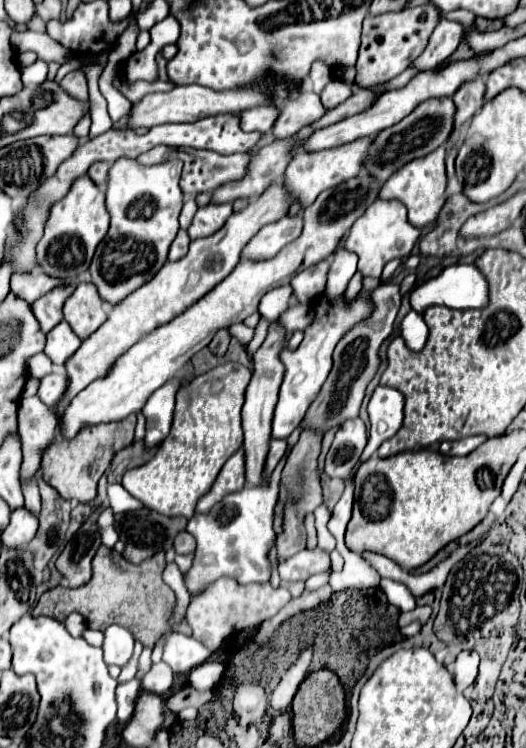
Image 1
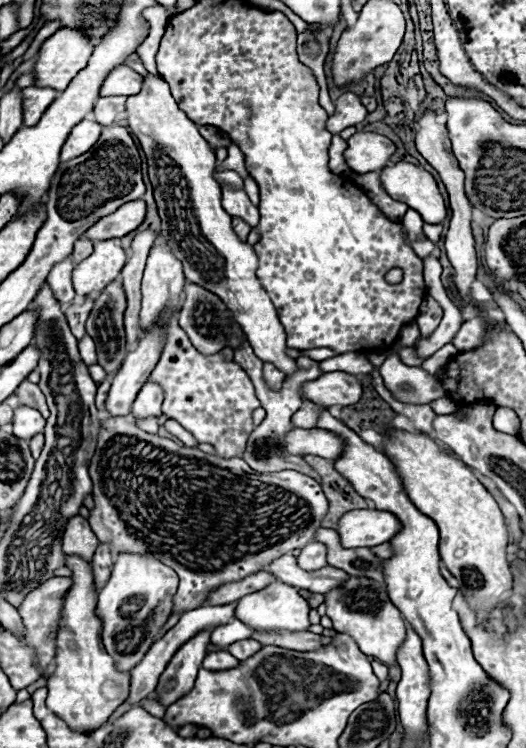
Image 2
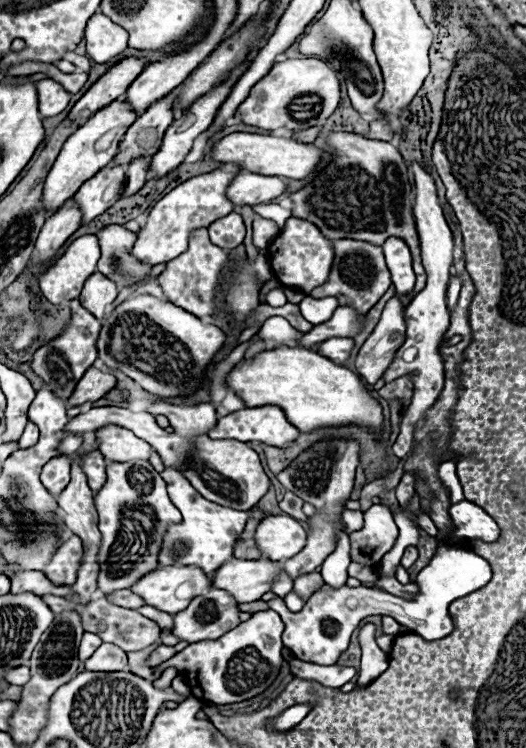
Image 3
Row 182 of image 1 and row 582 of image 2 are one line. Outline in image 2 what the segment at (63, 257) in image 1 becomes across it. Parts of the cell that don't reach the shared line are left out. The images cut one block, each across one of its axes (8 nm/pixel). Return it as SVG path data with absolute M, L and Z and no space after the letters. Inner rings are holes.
M64 554L66 568L72 570L72 588L66 594L62 618L56 634L56 670L48 678L46 706L62 716L76 732L90 732L104 724L108 716L128 698L130 672L120 672L112 656L102 648L102 620L96 616L96 590L92 564L80 556Z

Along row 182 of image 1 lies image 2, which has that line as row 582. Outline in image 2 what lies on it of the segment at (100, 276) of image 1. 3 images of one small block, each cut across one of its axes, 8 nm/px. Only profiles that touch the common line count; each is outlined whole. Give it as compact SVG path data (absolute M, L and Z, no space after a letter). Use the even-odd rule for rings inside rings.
M122 552L116 556L108 584L98 592L96 612L102 618L102 642L118 670L132 670L154 644L160 628L172 614L178 574L150 554Z

